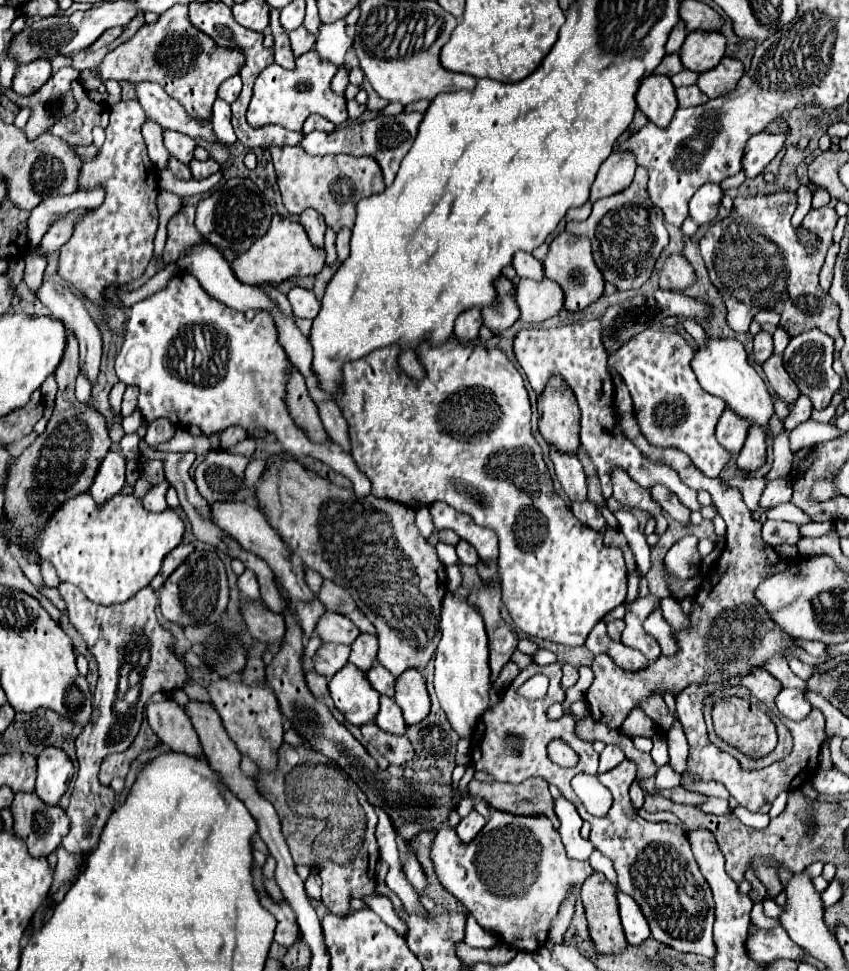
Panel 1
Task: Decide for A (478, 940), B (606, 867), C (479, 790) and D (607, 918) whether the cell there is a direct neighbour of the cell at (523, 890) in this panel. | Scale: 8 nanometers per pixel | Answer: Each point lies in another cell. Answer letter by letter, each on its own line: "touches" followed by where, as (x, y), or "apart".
A: touches (484, 928)
B: touches (591, 865)
C: touches (527, 814)
D: touches (585, 879)

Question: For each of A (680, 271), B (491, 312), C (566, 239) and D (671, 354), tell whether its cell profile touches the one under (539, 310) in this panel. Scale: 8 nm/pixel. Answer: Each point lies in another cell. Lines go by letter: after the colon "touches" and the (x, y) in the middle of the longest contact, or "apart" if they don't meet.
A: apart
B: touches (516, 302)
C: touches (560, 289)
D: apart

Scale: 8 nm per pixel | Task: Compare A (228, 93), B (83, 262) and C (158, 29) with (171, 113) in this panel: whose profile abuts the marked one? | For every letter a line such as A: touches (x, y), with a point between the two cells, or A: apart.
A: apart
B: touches (142, 108)
C: touches (169, 96)

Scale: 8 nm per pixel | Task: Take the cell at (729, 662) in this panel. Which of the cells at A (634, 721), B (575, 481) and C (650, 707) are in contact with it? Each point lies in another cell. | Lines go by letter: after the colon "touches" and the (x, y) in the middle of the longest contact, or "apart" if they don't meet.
A: touches (627, 715)
B: apart
C: touches (650, 696)

